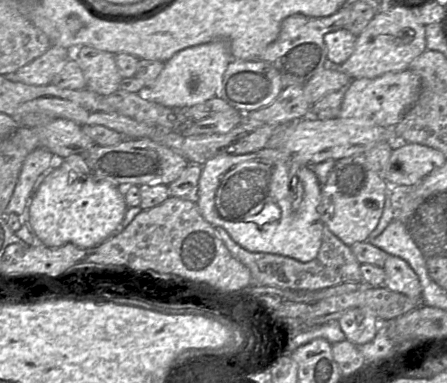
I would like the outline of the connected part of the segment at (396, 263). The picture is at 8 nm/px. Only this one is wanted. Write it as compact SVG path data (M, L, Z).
M389 255L384 266L384 286L388 289L407 295L421 297L421 285L417 274L402 258Z

